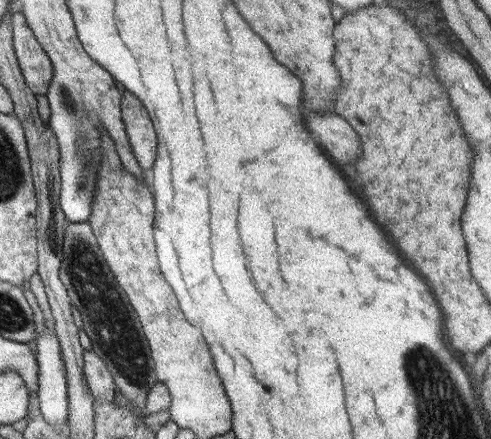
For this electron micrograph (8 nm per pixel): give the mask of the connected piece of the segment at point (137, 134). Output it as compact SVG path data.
M120 89L120 92L121 120L125 134L137 164L146 171L156 159L157 137L140 101L125 89Z

